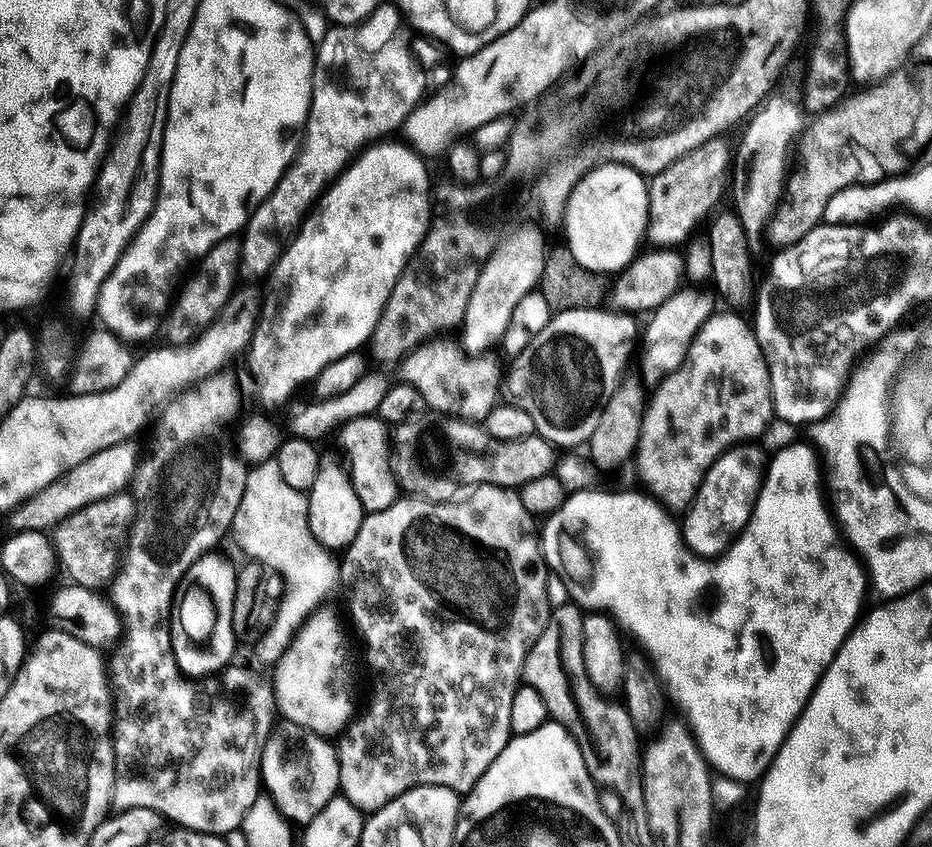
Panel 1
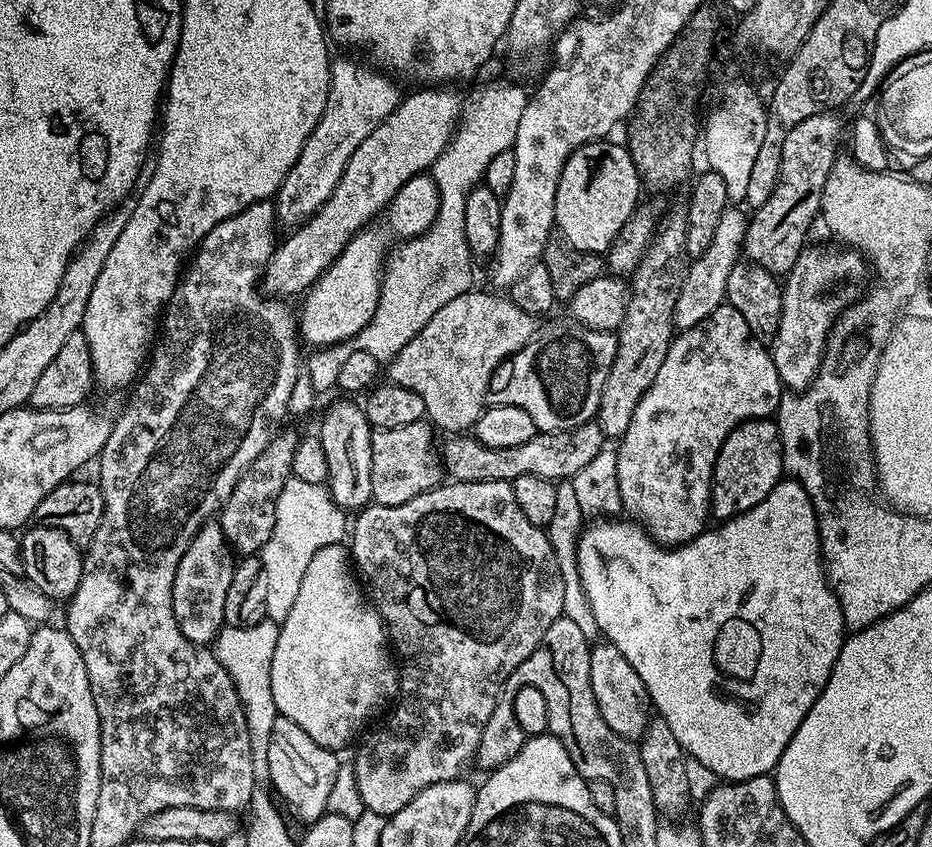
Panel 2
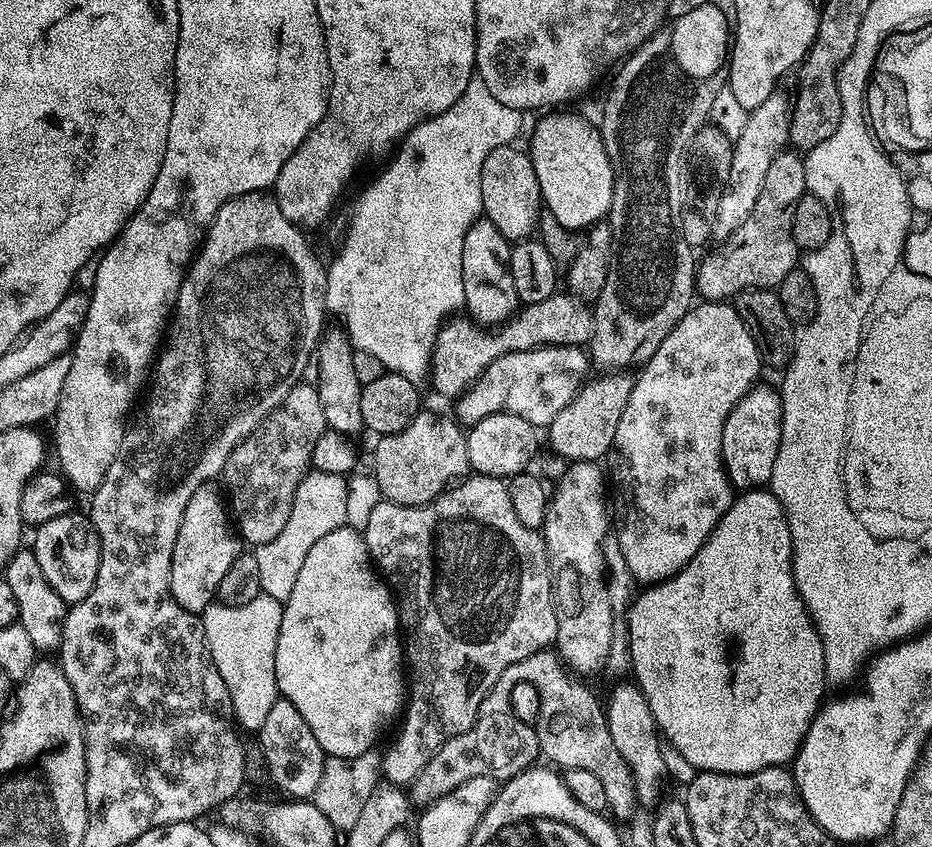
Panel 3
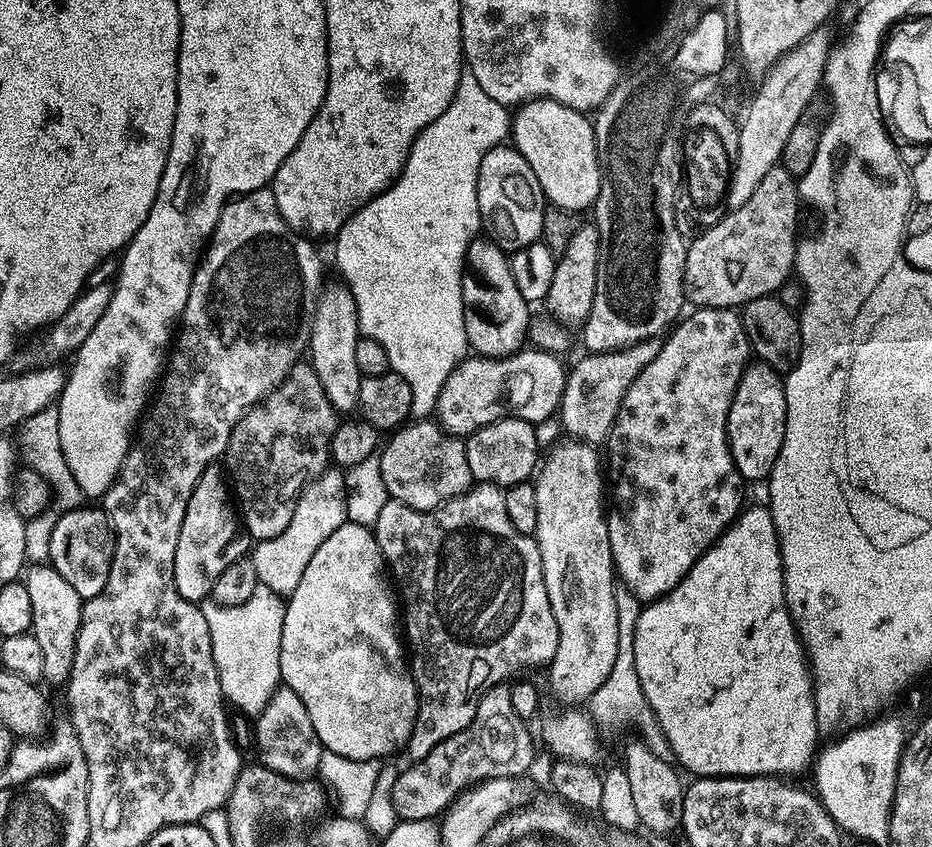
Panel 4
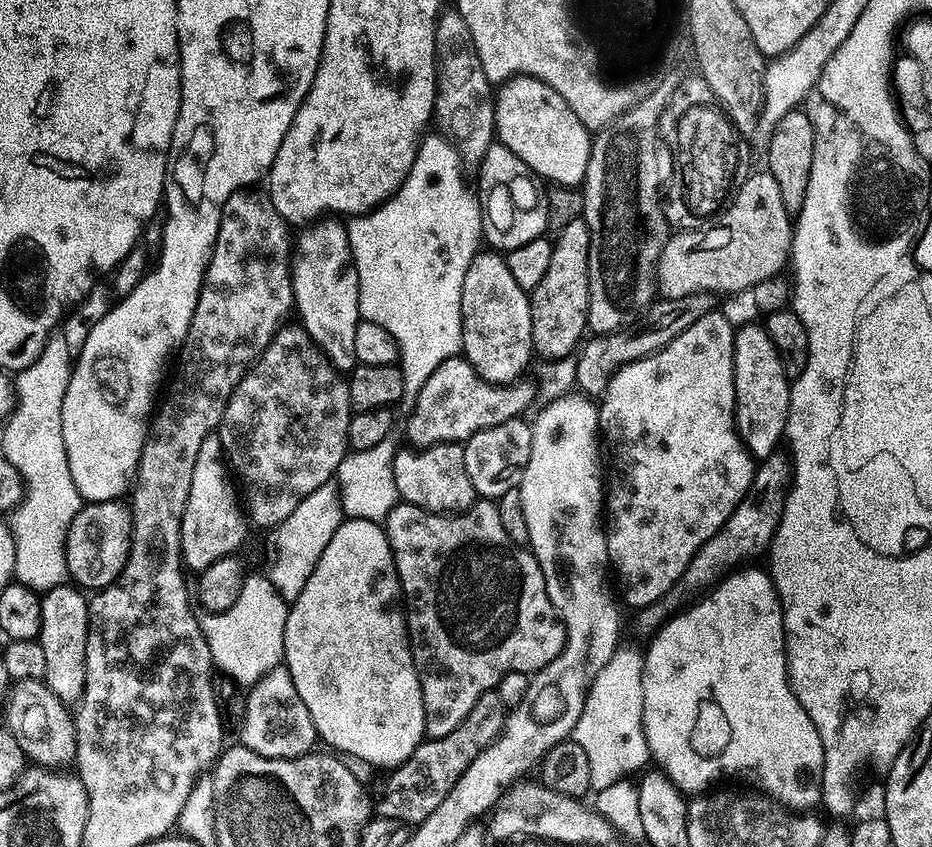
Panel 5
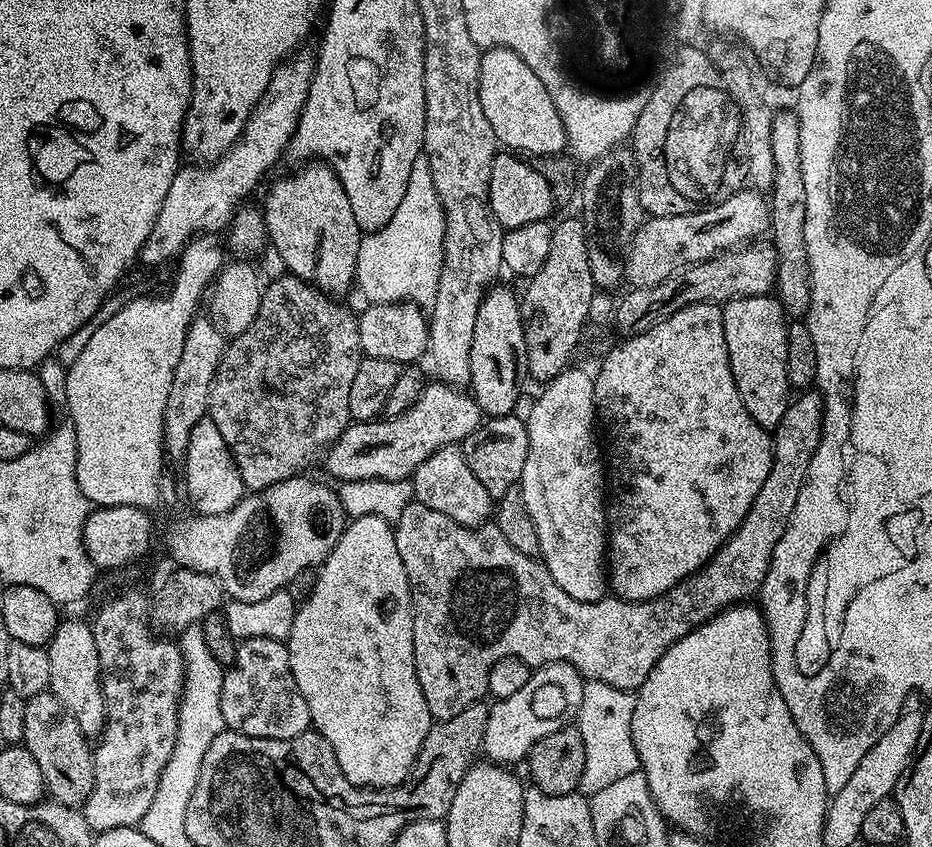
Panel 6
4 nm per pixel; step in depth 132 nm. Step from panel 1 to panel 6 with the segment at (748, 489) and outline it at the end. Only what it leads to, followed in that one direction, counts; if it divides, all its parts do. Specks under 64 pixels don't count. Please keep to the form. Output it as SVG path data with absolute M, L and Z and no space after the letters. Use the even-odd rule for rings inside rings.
M775 295L737 296L723 305L724 329L726 330L726 350L730 358L730 370L734 374L734 386L738 386L738 394L742 398L742 406L746 406L746 414L758 422L758 426L774 430L778 422L782 422L782 414L786 414L790 403L790 385L786 374L786 338L789 321L784 315L784 307Z

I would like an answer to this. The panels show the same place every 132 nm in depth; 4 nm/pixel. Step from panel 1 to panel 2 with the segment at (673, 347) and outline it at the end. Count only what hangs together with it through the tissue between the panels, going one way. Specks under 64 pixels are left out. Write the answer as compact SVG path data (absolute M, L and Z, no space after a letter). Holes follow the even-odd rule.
M728 206L718 226L715 227L714 238L710 241L704 253L695 257L688 265L688 271L684 274L682 290L678 294L678 302L674 306L672 315L673 325L677 329L692 328L702 318L706 318L714 309L725 303L726 278L730 278L730 270L734 270L736 261L741 259L744 247L744 235L748 229L749 217L739 212L739 207Z

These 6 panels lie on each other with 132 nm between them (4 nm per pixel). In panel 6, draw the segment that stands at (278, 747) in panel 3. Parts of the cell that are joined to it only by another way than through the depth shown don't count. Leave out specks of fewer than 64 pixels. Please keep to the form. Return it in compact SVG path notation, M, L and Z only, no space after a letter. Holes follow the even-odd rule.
M255 636L241 641L232 664L225 669L220 703L224 725L229 731L263 740L289 740L309 731L312 719L289 665L285 641Z

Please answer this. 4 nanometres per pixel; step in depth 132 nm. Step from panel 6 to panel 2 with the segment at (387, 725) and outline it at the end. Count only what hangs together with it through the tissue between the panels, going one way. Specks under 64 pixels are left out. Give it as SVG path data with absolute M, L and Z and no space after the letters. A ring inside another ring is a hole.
M343 543L318 550L310 558L306 574L302 574L298 598L294 598L294 607L280 624L278 646L274 646L274 662L270 666L270 690L274 690L274 706L279 715L297 723L319 746L331 750L346 747L363 730L364 723L400 692L400 673L390 651L384 619L366 599L361 581L354 575L349 549Z

